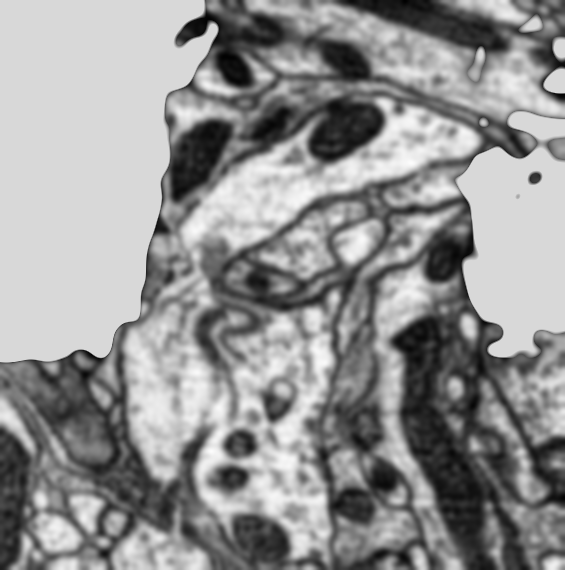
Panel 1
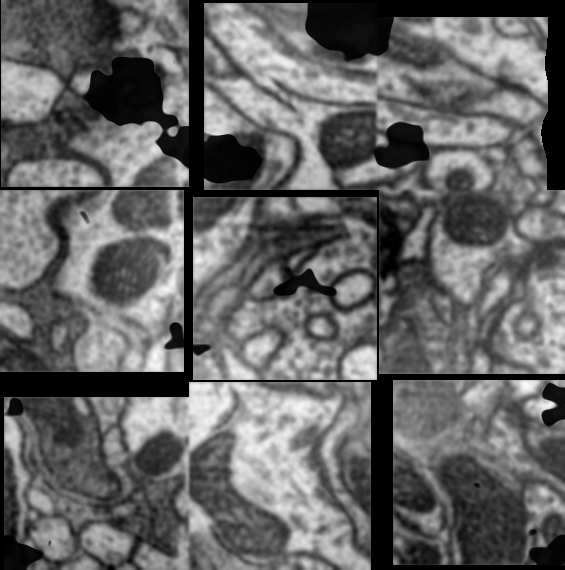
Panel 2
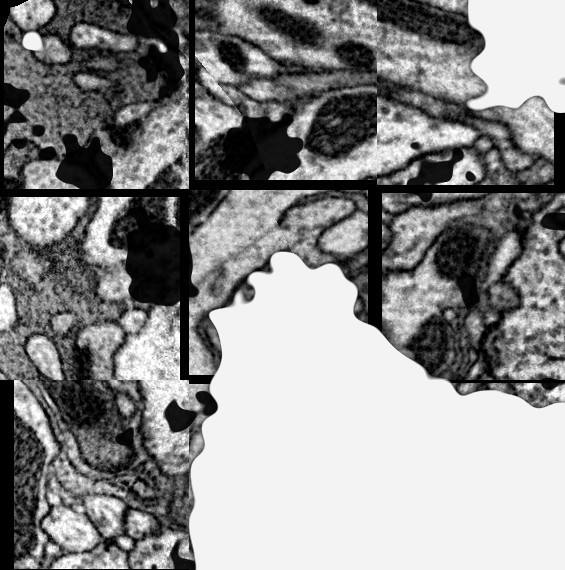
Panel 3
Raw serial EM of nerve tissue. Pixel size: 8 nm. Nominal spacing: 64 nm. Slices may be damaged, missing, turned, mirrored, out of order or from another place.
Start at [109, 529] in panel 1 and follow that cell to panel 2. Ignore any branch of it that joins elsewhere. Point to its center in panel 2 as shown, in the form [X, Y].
[148, 559]

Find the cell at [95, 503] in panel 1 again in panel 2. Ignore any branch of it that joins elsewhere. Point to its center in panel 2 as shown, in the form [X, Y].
[103, 542]

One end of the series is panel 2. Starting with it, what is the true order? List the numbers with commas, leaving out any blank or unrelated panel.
2, 3, 1

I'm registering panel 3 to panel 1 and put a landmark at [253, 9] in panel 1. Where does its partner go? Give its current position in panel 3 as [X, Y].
[257, 0]

